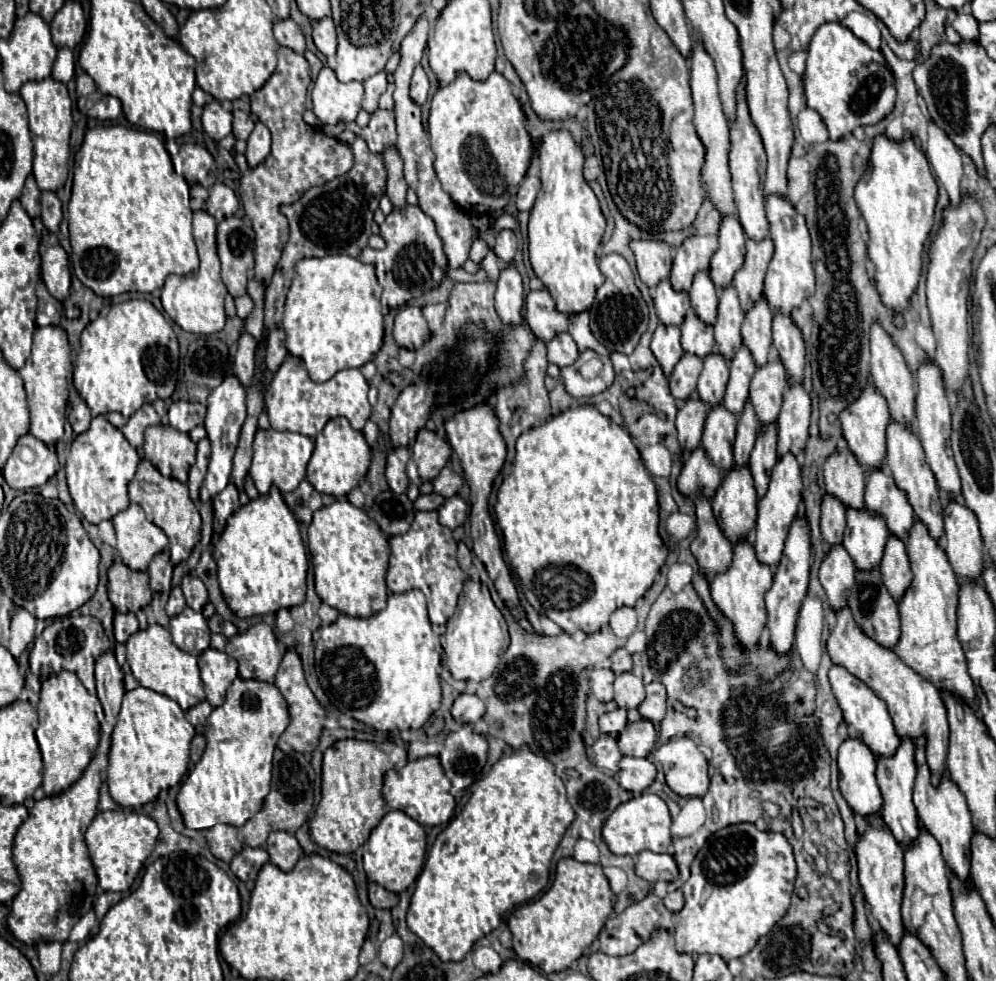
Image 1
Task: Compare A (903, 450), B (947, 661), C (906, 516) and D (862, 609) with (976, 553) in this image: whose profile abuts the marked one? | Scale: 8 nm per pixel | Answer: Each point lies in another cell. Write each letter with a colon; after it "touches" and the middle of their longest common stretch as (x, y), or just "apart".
A: touches (942, 520)
B: touches (949, 561)
C: apart
D: apart

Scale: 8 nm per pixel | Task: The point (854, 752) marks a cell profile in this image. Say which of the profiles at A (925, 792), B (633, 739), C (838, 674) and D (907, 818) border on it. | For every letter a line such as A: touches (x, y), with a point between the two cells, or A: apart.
A: apart
B: apart
C: touches (865, 744)
D: touches (877, 784)

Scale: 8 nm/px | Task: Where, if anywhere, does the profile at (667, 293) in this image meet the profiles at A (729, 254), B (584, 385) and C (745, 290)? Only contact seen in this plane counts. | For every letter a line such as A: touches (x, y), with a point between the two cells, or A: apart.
A: apart
B: apart
C: apart

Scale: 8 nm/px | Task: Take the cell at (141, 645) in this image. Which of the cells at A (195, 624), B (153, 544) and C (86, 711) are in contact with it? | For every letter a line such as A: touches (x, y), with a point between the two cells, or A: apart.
A: touches (177, 645)
B: apart
C: apart

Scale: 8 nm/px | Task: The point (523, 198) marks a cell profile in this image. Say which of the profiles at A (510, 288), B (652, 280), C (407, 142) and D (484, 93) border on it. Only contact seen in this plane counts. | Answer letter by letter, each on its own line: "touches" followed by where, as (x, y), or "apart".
A: apart
B: apart
C: apart
D: touches (518, 185)

